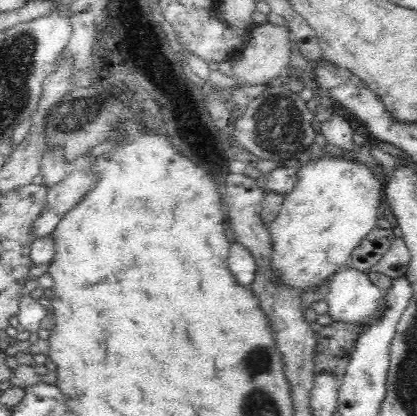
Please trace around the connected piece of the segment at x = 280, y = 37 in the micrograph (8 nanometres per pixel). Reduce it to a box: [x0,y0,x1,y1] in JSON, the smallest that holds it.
[231,22,292,85]

